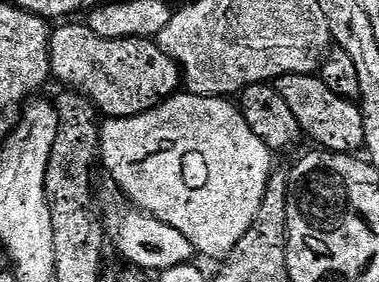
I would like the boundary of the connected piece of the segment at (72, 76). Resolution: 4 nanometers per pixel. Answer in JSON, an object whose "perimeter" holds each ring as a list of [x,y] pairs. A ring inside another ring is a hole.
{"perimeter":[[[65,22],[65,24],[57,29],[57,27],[50,33],[49,40],[49,57],[52,62],[52,77],[57,80],[61,80],[65,83],[66,87],[80,92],[82,95],[88,97],[94,105],[98,108],[98,111],[108,119],[122,120],[125,117],[135,117],[141,113],[145,113],[149,109],[157,108],[158,105],[168,99],[170,96],[174,95],[181,86],[181,75],[180,68],[175,63],[173,59],[165,51],[162,50],[159,44],[154,39],[150,37],[142,38],[125,38],[125,39],[105,39],[101,36],[97,36],[91,30],[91,28],[86,24],[81,22],[81,24],[69,24],[73,22]]]}

